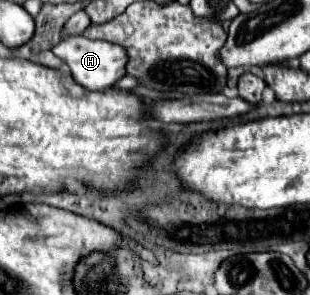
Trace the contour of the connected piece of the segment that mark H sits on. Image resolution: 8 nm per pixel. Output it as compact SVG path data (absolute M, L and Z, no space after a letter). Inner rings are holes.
M86 37L64 39L52 49L52 53L64 61L72 79L90 91L104 91L104 89L112 87L120 77L124 77L124 65L128 61L126 51L120 45L106 43L106 41L92 41Z

